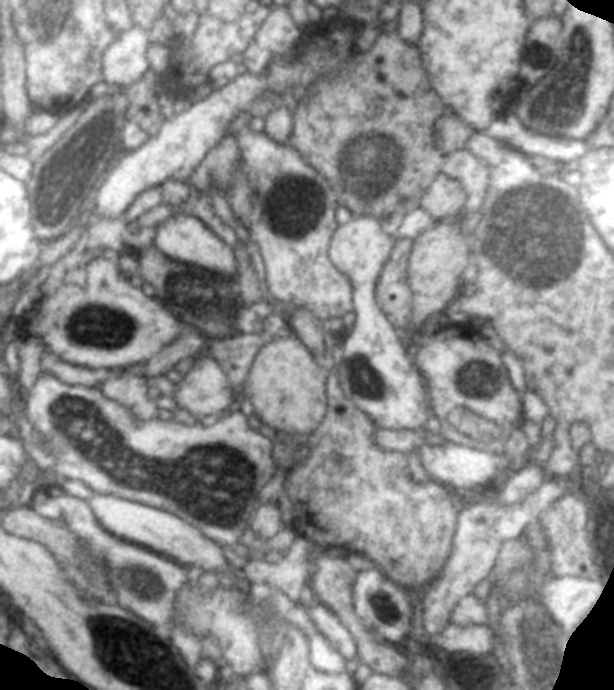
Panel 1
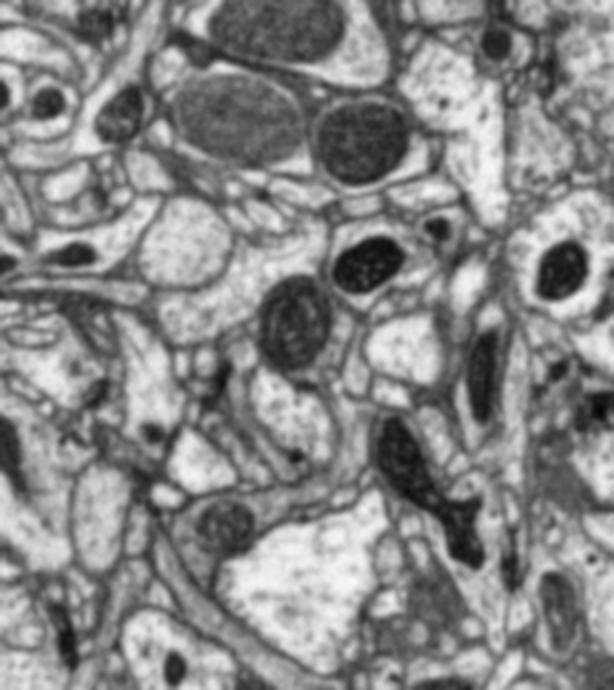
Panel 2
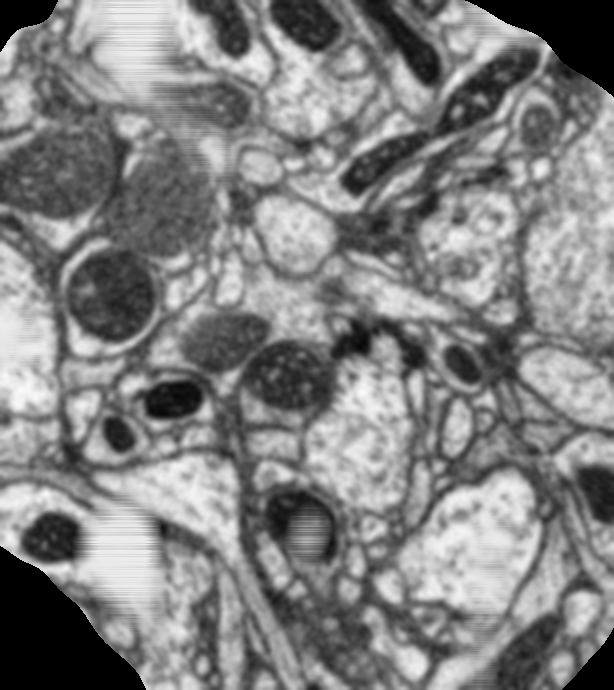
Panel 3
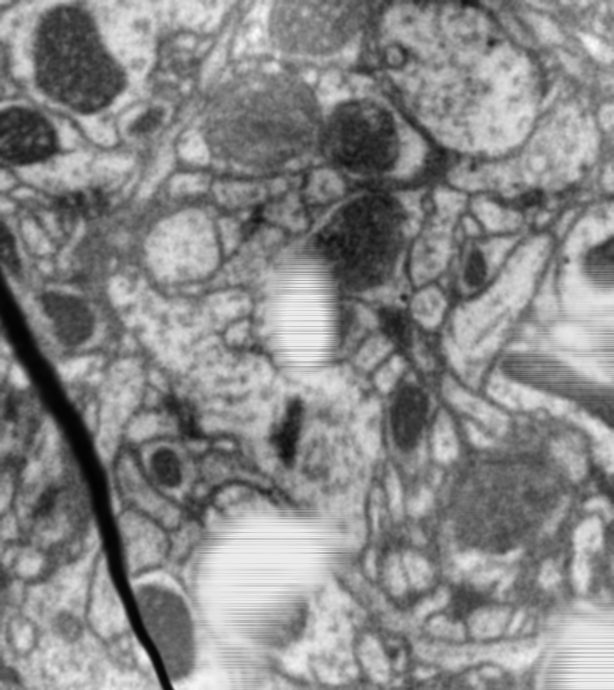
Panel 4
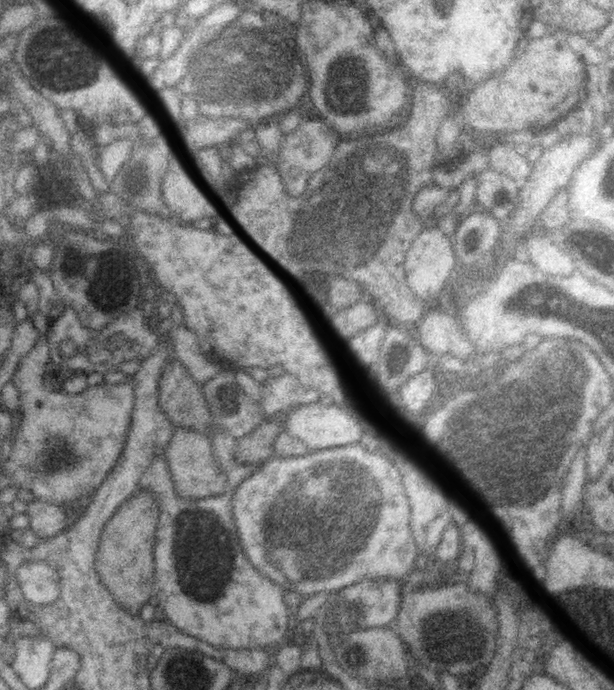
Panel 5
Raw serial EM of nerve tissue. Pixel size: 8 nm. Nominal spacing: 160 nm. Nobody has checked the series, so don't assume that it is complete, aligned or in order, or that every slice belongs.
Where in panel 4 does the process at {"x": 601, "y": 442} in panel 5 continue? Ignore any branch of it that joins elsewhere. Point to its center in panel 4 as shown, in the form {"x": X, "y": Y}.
{"x": 589, "y": 539}

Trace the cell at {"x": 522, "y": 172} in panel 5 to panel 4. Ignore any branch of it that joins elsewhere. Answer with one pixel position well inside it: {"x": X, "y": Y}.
{"x": 494, "y": 217}

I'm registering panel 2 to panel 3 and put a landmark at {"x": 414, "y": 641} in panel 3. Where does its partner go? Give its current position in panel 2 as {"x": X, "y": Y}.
{"x": 415, "y": 607}

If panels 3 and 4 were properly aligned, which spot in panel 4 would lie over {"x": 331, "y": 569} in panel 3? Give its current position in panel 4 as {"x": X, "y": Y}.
{"x": 424, "y": 516}

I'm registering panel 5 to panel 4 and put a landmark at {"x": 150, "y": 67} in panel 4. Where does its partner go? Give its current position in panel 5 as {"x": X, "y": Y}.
{"x": 121, "y": 28}

